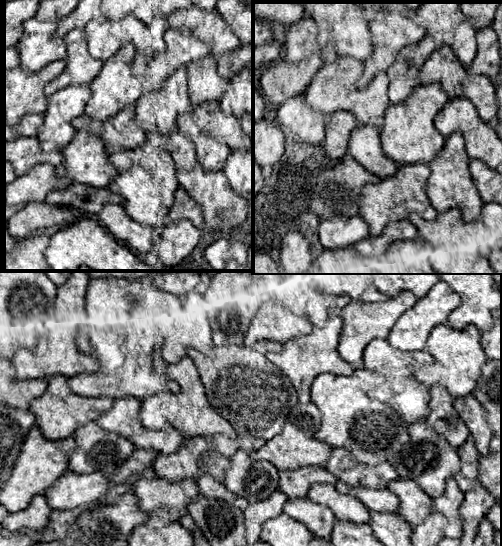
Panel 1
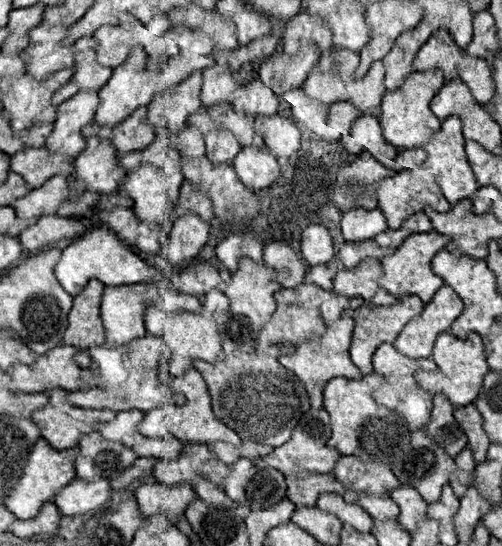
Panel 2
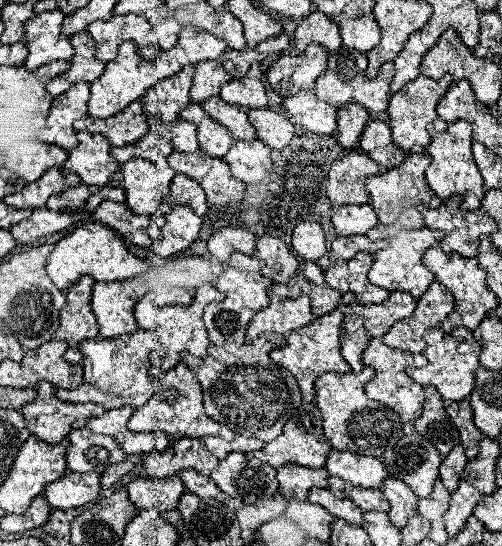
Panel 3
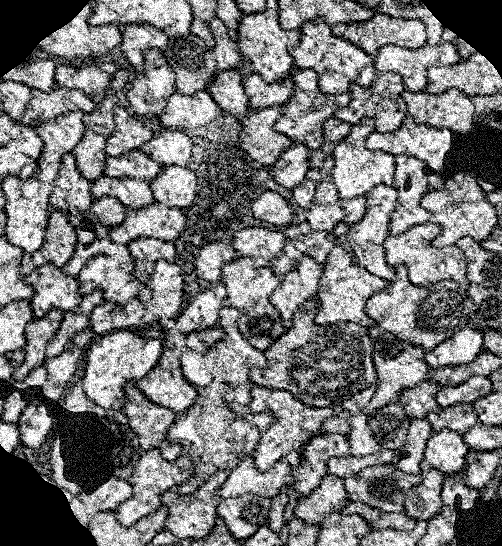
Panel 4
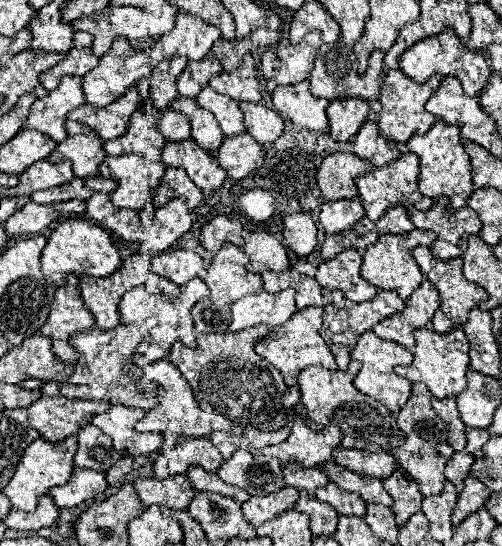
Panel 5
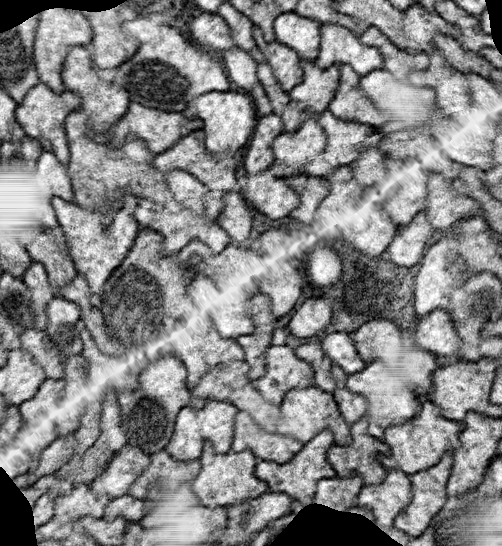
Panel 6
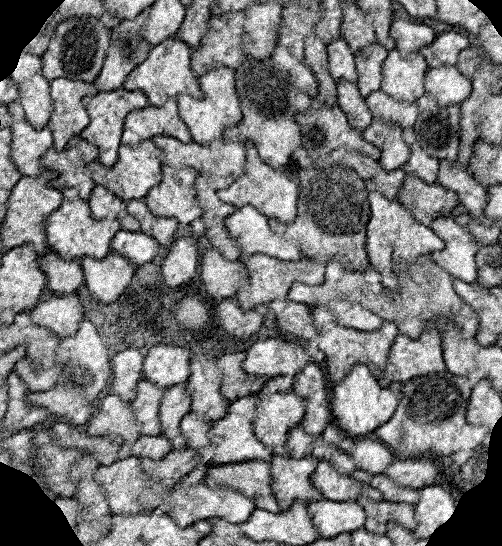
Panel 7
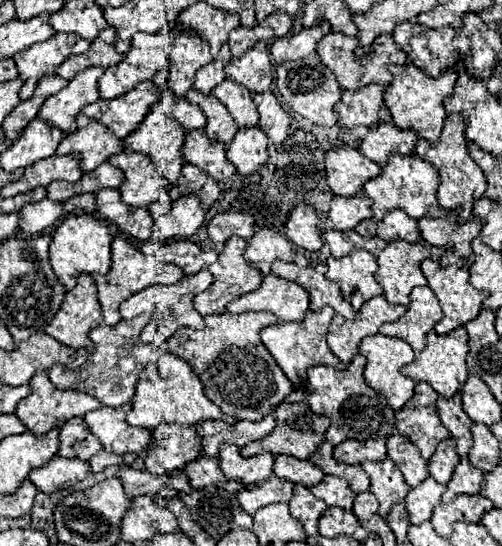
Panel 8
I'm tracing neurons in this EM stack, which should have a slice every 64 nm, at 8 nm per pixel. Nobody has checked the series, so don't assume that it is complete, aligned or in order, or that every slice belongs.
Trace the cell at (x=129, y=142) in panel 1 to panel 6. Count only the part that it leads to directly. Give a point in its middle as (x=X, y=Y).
(x=349, y=102)

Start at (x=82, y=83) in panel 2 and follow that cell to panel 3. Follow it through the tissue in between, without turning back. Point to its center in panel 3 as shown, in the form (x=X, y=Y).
(x=85, y=68)

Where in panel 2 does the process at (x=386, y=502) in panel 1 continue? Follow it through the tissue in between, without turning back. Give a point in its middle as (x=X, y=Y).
(x=381, y=509)

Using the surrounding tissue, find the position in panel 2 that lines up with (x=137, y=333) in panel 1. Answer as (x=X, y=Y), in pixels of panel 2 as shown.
(x=143, y=350)

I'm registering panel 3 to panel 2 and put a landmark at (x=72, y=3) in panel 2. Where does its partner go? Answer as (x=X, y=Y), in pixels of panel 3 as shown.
(x=64, y=0)

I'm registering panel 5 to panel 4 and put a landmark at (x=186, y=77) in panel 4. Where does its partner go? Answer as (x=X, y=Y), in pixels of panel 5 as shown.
(x=321, y=82)

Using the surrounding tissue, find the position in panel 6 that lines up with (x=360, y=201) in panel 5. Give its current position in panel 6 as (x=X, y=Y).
(x=360, y=369)

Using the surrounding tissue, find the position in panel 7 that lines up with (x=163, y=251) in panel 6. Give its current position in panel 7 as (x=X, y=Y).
(x=339, y=257)

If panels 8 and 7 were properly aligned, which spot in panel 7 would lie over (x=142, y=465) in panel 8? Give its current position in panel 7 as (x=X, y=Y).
(x=459, y=208)

